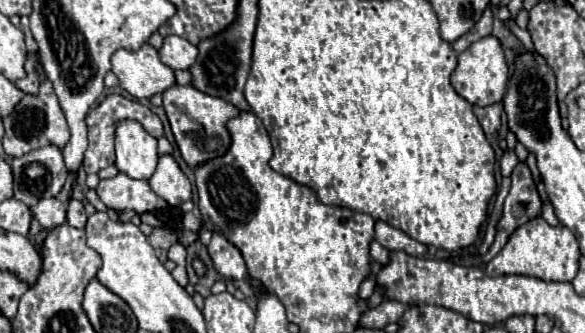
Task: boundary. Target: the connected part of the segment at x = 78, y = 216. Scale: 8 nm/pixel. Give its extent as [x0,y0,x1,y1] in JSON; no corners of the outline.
[67,198,87,228]

